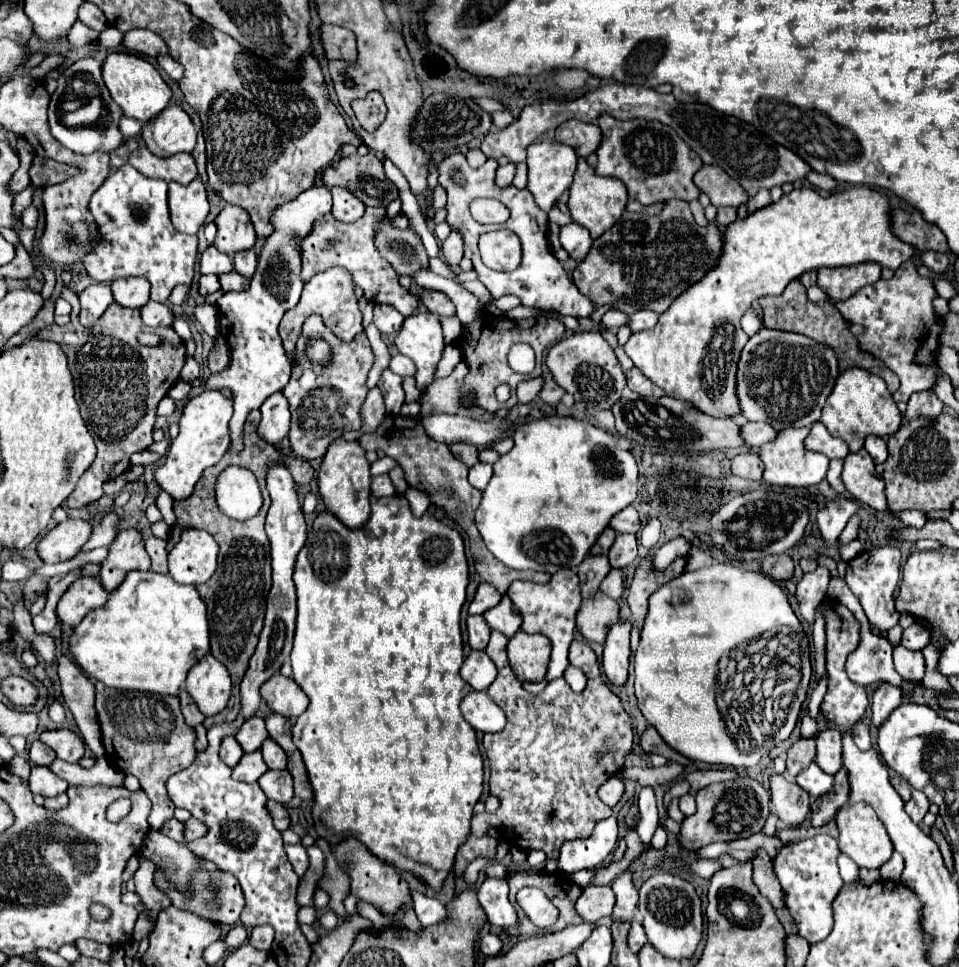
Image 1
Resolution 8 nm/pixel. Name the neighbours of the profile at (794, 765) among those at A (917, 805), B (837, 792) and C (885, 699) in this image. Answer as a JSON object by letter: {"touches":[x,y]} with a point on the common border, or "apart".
{"A":"apart","B":"apart","C":"apart"}

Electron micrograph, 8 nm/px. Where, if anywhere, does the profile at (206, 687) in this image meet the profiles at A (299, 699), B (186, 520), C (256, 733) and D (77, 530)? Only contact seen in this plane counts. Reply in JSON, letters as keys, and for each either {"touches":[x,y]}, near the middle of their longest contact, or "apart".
{"A":"apart","B":{"touches":[230,684]},"C":"apart","D":"apart"}

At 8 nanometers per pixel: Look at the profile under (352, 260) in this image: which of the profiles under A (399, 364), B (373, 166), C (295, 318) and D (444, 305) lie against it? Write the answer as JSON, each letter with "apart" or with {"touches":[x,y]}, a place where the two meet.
{"A":"apart","B":{"touches":[376,206]},"C":{"touches":[332,267]},"D":{"touches":[412,294]}}

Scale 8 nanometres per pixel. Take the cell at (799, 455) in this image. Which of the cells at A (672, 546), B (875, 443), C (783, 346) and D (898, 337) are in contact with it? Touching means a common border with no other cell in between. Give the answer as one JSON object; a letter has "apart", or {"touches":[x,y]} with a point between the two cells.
{"A":"apart","B":"apart","C":{"touches":[794,427]},"D":"apart"}

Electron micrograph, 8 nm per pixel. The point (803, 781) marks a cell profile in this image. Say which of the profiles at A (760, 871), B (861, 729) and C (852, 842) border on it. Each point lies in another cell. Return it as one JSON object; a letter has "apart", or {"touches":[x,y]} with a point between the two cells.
{"A":"apart","B":"apart","C":"apart"}

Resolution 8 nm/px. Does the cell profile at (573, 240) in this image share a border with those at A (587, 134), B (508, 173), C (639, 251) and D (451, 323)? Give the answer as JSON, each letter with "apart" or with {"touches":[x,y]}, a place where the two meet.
{"A":"apart","B":"apart","C":{"touches":[587,252]},"D":"apart"}

